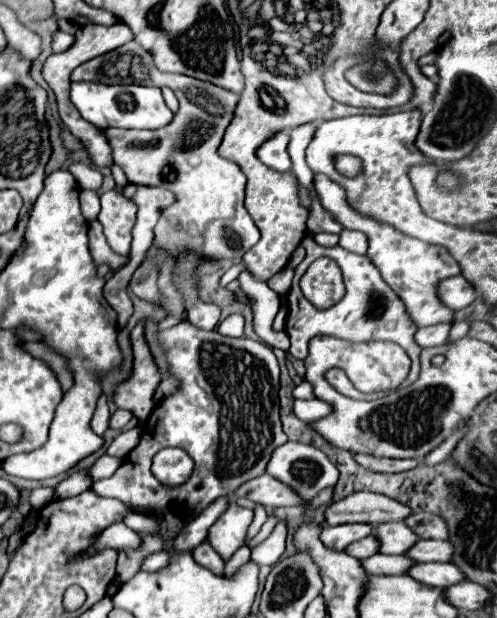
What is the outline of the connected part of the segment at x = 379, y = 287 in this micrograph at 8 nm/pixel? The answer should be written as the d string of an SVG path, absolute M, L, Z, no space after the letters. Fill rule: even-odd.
M306 234L306 238L302 240L302 246L306 250L306 256L296 266L294 282L292 282L292 288L288 292L288 320L286 320L286 334L290 336L290 350L288 352L294 358L304 360L306 358L306 344L314 336L334 336L340 340L390 340L390 342L398 344L400 348L404 348L406 354L410 354L412 368L410 368L410 374L408 374L404 384L412 384L418 378L418 370L420 370L420 360L418 360L420 346L416 342L414 342L412 350L408 346L408 340L414 340L416 324L410 320L410 314L406 312L406 306L402 304L402 300L380 278L380 272L374 268L374 264L370 264L368 256L352 254L340 246L332 246L332 248L320 246L314 242L312 234ZM320 256L328 256L340 266L342 276L344 276L344 284L346 284L346 296L342 298L342 302L338 302L330 310L314 308L304 298L304 294L298 286L306 268L312 264L312 260L316 260Z

